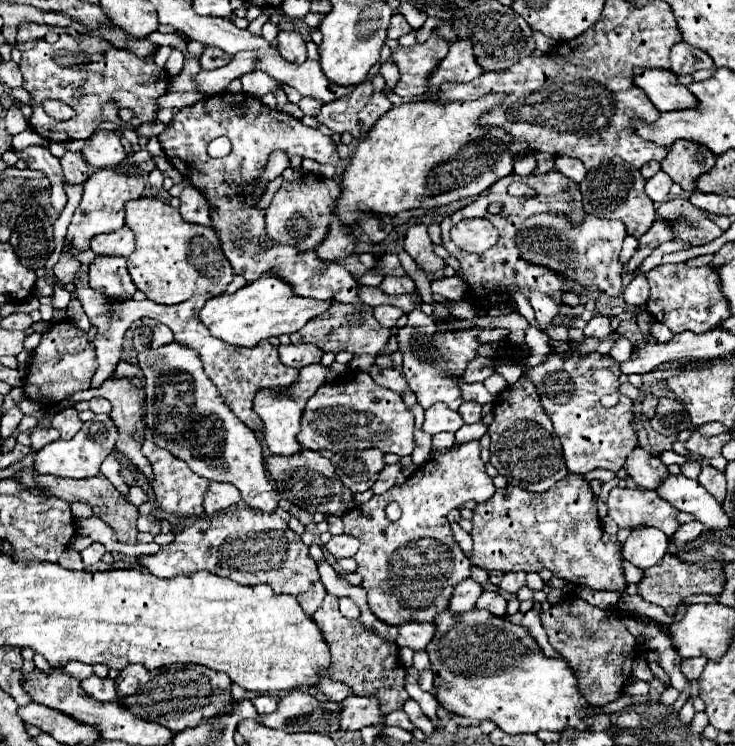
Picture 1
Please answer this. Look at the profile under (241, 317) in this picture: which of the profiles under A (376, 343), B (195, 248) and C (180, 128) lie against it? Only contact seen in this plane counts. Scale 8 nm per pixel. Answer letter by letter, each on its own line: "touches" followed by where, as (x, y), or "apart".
A: touches (313, 318)
B: touches (218, 295)
C: touches (291, 286)

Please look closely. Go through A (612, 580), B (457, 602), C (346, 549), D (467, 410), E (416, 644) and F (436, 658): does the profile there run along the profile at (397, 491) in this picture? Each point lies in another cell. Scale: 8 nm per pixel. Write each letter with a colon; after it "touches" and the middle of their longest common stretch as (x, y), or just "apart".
A: touches (488, 499)
B: touches (453, 590)
C: touches (356, 538)
D: apart
E: touches (416, 621)
F: touches (439, 614)

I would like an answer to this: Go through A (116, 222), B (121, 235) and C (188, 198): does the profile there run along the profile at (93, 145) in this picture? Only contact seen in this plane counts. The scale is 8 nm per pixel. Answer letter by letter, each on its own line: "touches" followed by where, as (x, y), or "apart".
A: touches (106, 167)
B: apart
C: apart

